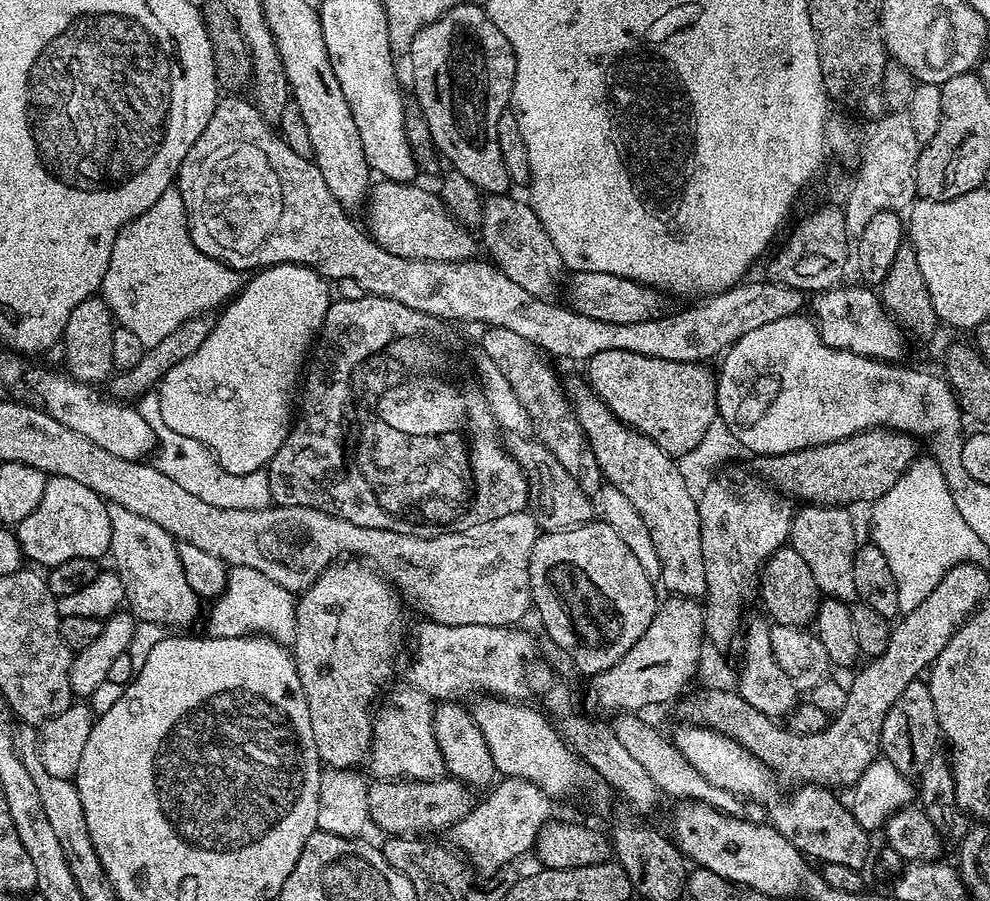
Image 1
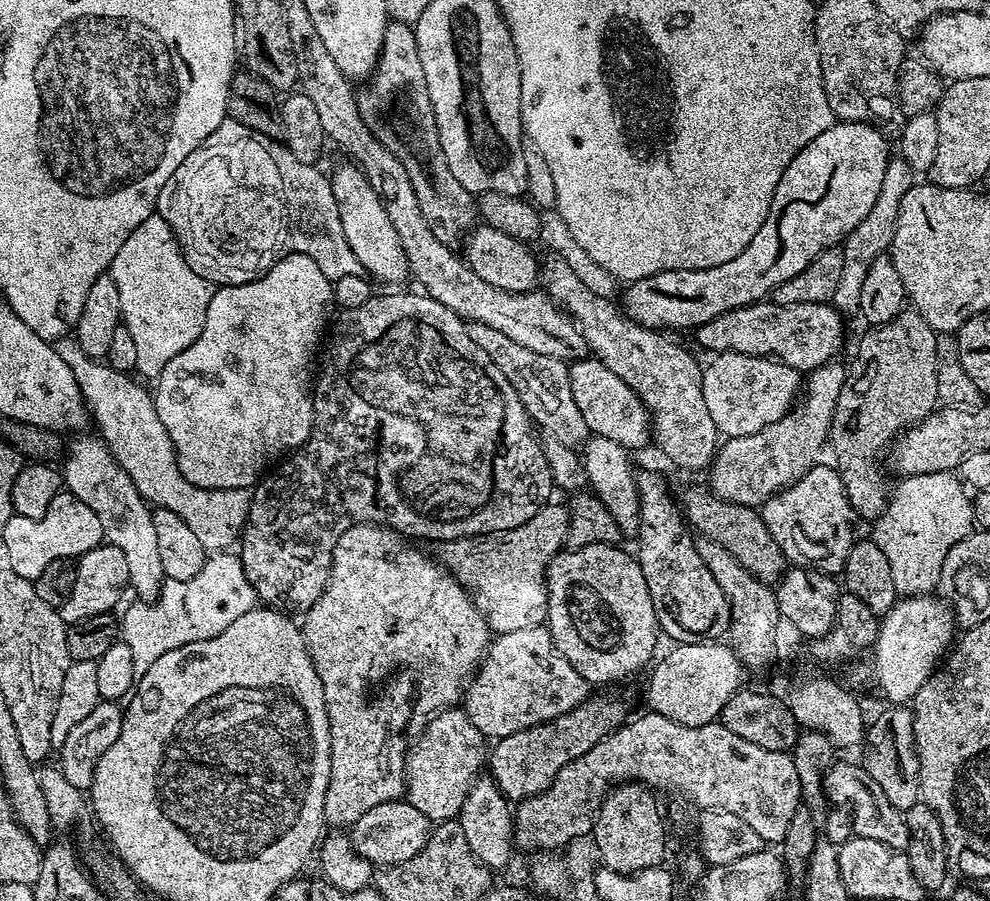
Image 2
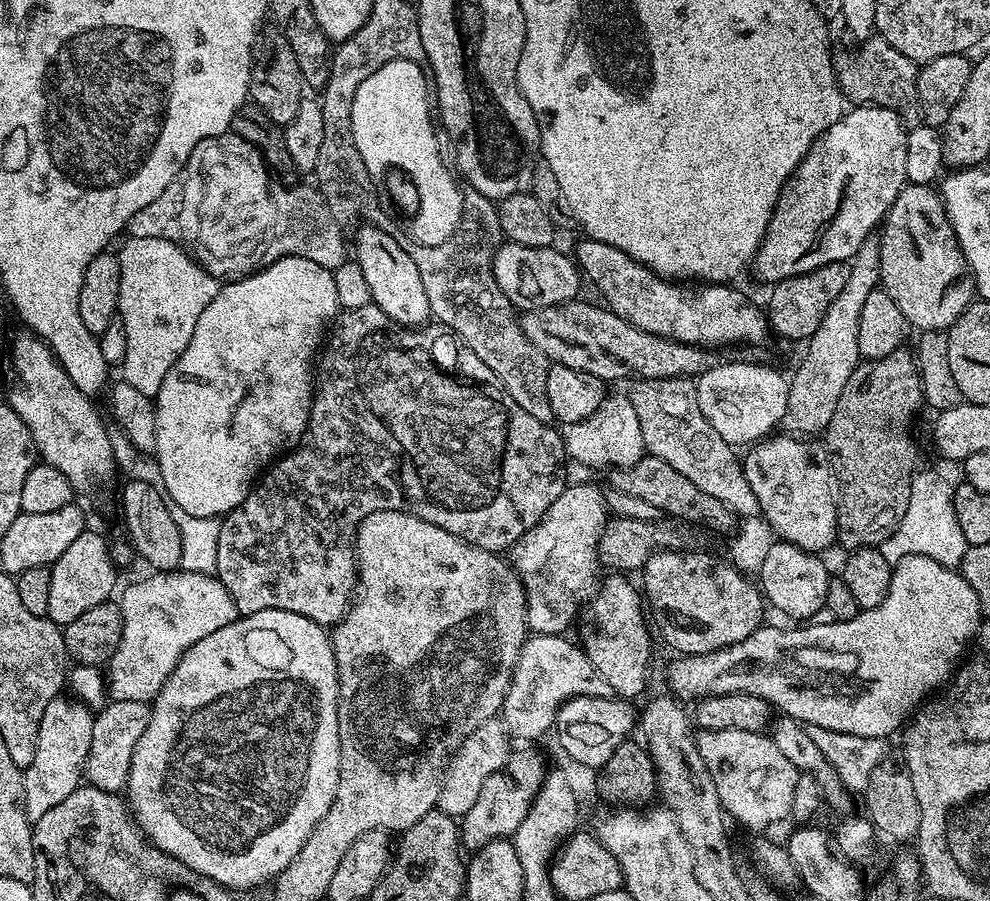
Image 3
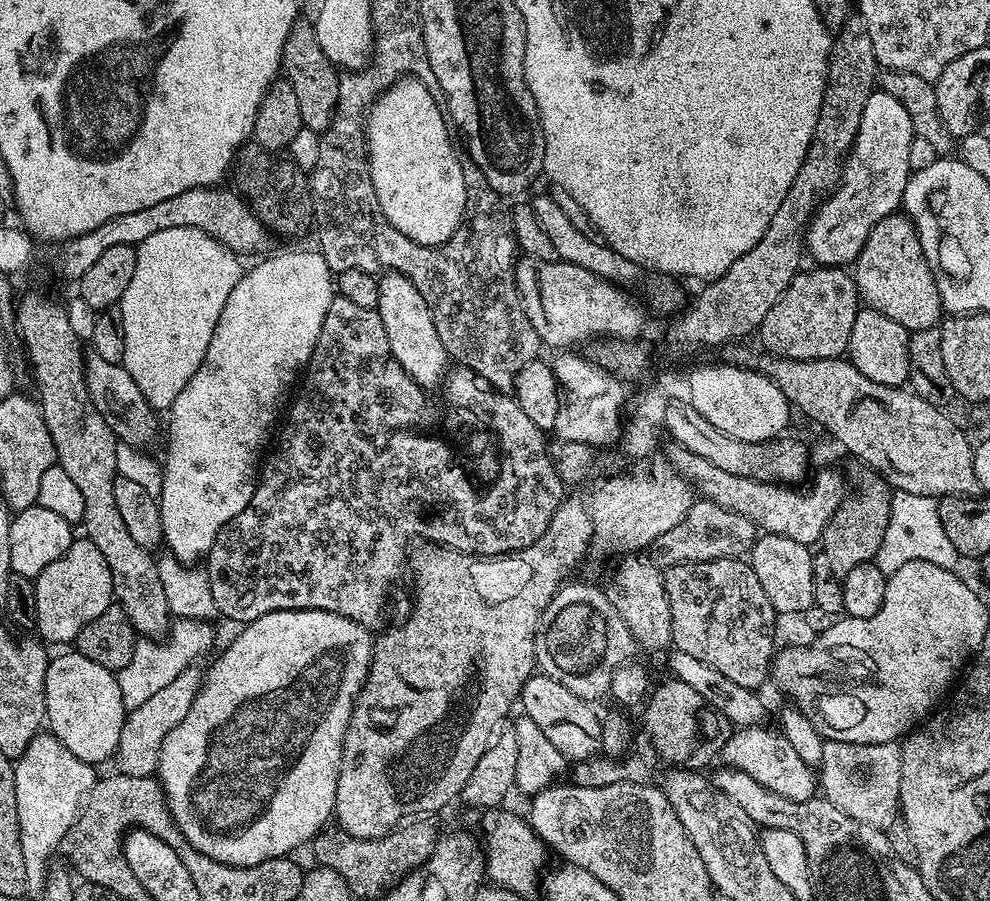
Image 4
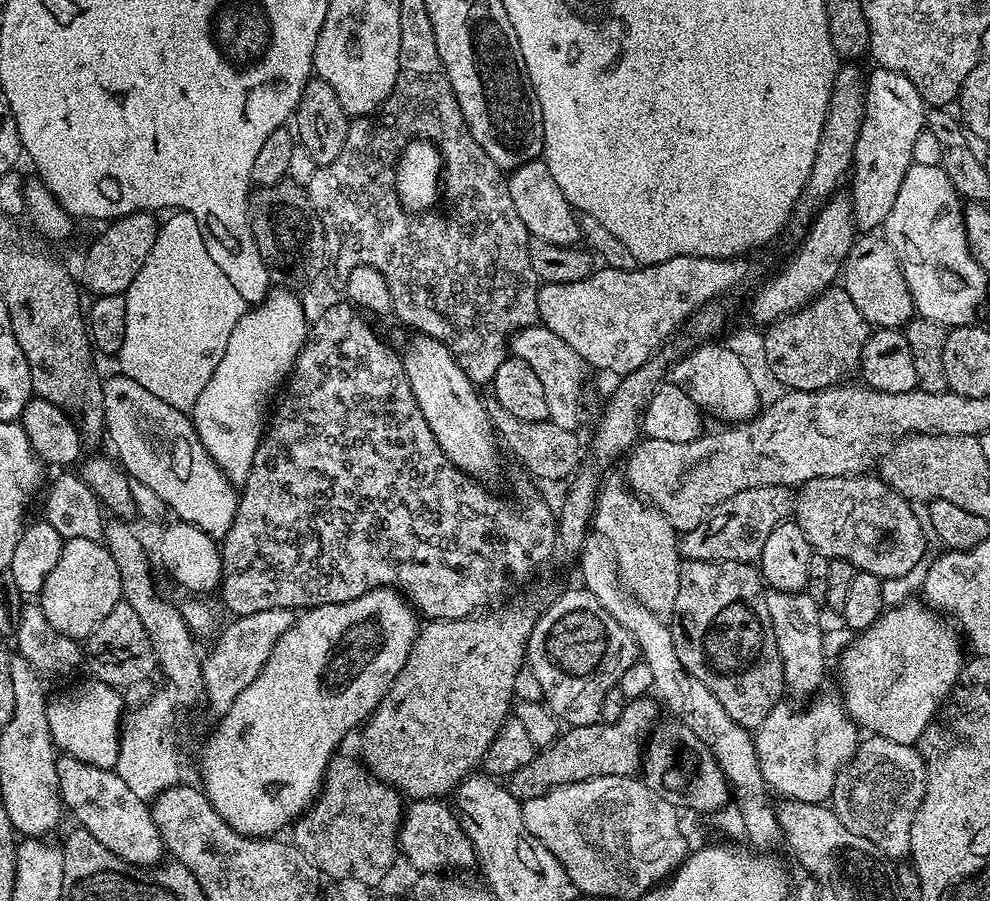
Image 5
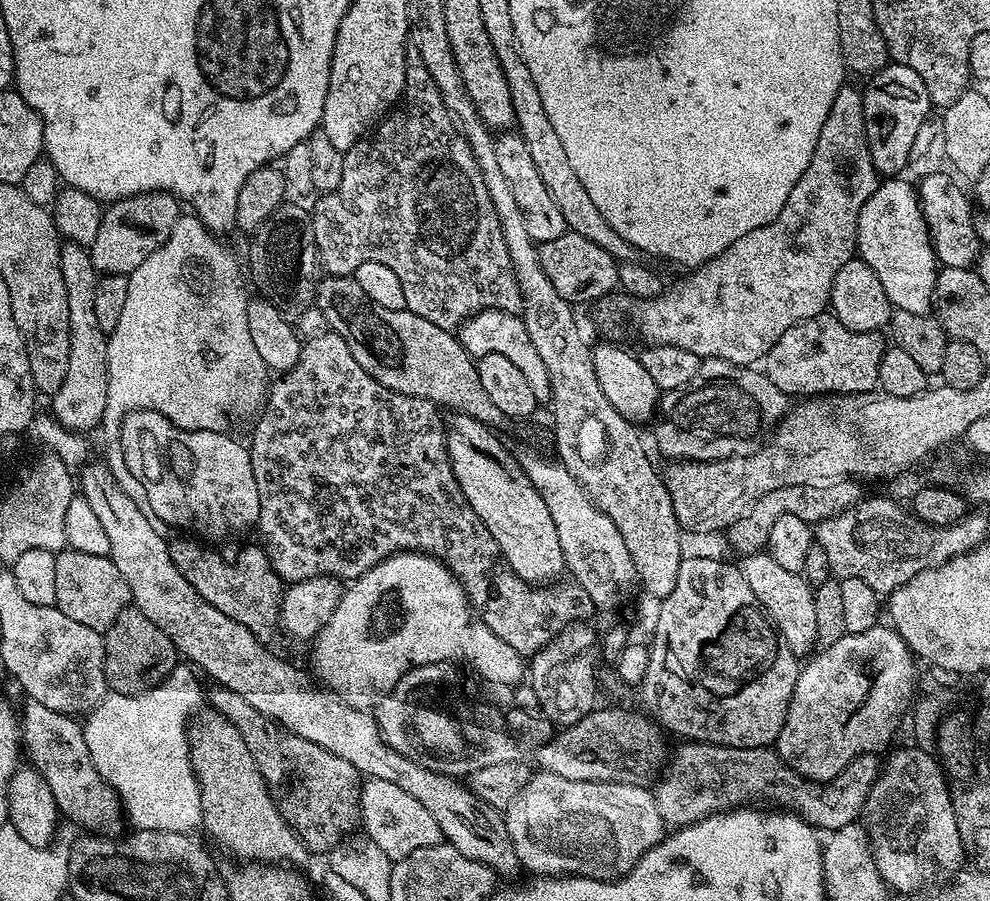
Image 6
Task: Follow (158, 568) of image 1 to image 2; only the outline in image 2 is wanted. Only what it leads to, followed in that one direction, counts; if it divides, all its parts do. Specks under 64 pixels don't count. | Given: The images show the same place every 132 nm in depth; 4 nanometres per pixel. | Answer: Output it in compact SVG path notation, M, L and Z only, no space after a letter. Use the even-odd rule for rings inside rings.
M80 434L75 437L76 440L72 444L72 453L68 457L65 455L64 468L62 467L62 484L67 491L71 492L74 498L78 498L78 502L86 502L86 506L90 506L90 510L94 510L94 515L98 517L98 522L104 531L105 541L114 546L118 546L118 550L122 550L122 555L126 557L130 569L130 578L128 583L131 591L146 601L153 601L160 592L160 586L164 583L166 577L162 570L162 562L159 561L158 542L154 535L154 520L152 518L153 509L150 507L149 501L144 499L141 492L136 489L134 482L130 482L130 474L126 474L126 470L122 470L122 466L118 466L118 462L112 456L112 451L108 445L100 439L99 435L84 436L88 434Z

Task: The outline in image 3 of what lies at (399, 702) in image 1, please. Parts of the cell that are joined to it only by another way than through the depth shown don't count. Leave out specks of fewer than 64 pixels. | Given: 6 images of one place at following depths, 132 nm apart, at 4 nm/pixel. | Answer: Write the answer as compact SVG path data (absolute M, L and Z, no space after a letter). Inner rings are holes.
M493 718L482 722L482 726L478 726L478 730L474 730L462 742L462 746L457 749L450 757L443 781L440 785L440 802L439 811L444 811L443 815L448 818L462 818L470 810L470 806L474 806L474 802L478 799L478 793L482 791L482 782L486 782L490 778L490 774L505 771L506 765L510 759L510 751L508 752L508 740L510 741L510 733L499 719Z

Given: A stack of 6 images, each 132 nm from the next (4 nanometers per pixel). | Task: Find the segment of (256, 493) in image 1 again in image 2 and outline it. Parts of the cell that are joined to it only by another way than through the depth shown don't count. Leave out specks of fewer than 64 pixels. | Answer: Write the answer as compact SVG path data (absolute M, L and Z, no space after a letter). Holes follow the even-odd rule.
M75 335L59 336L51 341L52 349L70 366L78 386L82 390L84 403L91 419L97 424L98 435L112 456L130 474L130 482L141 492L144 499L161 508L174 510L190 530L194 530L198 542L206 550L228 550L237 543L244 527L252 494L246 488L218 488L212 491L194 486L180 473L176 464L176 451L162 426L162 418L156 413L156 402L148 392L127 372L116 372L106 362L91 360L78 346Z

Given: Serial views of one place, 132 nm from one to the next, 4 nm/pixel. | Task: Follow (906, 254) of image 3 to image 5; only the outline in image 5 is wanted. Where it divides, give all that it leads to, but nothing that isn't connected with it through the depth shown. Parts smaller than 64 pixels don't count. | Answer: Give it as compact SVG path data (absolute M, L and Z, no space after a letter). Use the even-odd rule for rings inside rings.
M864 234L853 242L842 265L842 287L869 326L903 329L913 319L912 295L906 286L906 278L894 250L884 241L883 235Z

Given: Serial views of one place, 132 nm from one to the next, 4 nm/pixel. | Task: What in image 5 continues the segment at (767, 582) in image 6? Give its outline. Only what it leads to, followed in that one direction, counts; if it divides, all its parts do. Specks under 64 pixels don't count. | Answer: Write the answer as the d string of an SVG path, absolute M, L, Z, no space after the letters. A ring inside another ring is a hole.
M768 590L764 593L764 601L778 646L778 658L782 658L784 687L796 696L811 697L824 680L824 632L820 629L821 605L814 598L810 598L807 591Z

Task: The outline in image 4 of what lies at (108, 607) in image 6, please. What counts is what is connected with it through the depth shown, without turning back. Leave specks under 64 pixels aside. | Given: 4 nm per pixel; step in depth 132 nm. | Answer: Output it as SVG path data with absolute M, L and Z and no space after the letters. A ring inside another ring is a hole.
M87 538L73 539L61 556L54 558L42 574L34 577L34 583L34 599L38 605L35 631L39 639L49 645L71 645L82 626L90 626L90 622L94 622L94 618L114 602L110 566L106 566L102 550Z

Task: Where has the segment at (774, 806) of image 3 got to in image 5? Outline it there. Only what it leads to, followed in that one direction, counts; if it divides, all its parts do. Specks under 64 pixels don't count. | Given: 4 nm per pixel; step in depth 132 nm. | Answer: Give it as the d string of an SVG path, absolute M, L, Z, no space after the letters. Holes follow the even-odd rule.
M823 692L813 695L805 708L791 708L787 702L776 704L754 732L756 757L765 785L777 788L779 795L789 800L811 804L831 801L840 769L856 753L855 722L848 717L839 695Z

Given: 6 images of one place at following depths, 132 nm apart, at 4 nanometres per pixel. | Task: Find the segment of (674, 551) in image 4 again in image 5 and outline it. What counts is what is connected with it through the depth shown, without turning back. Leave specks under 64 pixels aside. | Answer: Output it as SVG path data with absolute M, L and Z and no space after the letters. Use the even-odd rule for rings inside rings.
M786 486L751 488L726 498L694 530L679 537L680 554L684 560L737 560L743 564L759 561L762 546L770 538L770 530L783 520L789 519L794 512L794 492Z

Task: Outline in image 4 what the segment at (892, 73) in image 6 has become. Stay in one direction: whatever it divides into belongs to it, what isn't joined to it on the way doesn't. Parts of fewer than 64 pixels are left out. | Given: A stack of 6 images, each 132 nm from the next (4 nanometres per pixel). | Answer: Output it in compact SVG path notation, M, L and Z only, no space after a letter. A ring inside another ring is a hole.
M873 90L866 102L866 110L862 110L862 126L858 126L856 141L852 153L844 162L844 172L840 175L840 187L831 196L820 201L820 207L812 215L806 229L806 252L813 256L820 266L848 266L856 261L862 246L866 246L866 238L870 238L870 230L882 222L882 218L893 215L903 205L904 191L908 177L913 170L910 166L910 142L914 133L910 114L906 114L906 106L898 102L883 90Z

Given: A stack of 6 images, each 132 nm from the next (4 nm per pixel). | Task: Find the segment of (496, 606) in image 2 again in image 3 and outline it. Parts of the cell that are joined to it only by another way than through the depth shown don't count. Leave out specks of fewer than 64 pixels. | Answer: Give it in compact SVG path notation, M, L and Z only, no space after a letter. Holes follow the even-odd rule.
M569 483L544 517L512 545L510 563L524 588L528 627L533 633L541 636L567 633L581 611L582 602L597 591L598 549L605 523L603 491L592 484Z

